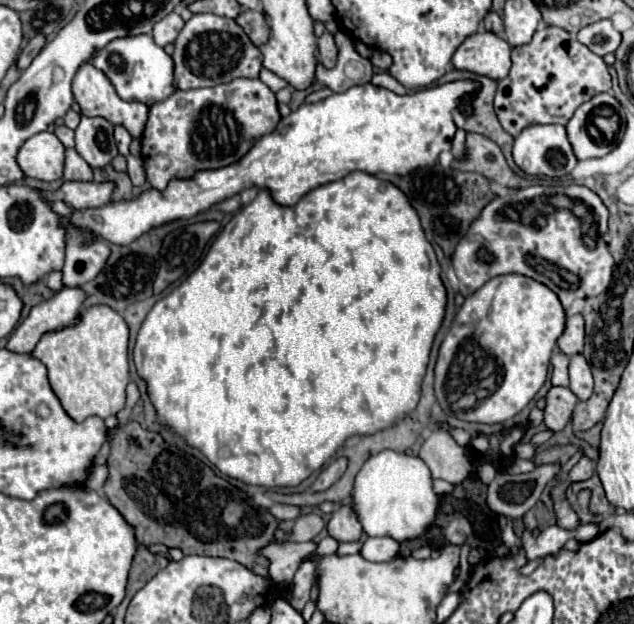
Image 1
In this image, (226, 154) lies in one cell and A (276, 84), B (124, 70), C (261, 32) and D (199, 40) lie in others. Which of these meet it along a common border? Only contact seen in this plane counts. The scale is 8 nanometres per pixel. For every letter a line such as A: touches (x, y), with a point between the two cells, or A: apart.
A: touches (267, 85)
B: touches (162, 99)
C: apart
D: touches (217, 84)

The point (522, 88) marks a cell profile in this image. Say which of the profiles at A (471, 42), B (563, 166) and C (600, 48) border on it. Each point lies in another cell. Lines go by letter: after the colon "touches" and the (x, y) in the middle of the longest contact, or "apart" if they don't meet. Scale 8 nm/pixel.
A: touches (511, 64)
B: touches (539, 124)
C: touches (589, 48)

